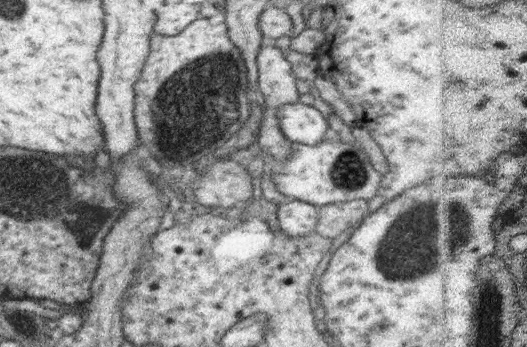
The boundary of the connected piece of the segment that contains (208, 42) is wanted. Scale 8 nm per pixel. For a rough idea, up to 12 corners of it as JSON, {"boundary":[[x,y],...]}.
{"boundary":[[194,20],[181,34],[153,32],[134,108],[140,144],[155,152],[151,104],[163,84],[235,46],[225,23]]}

